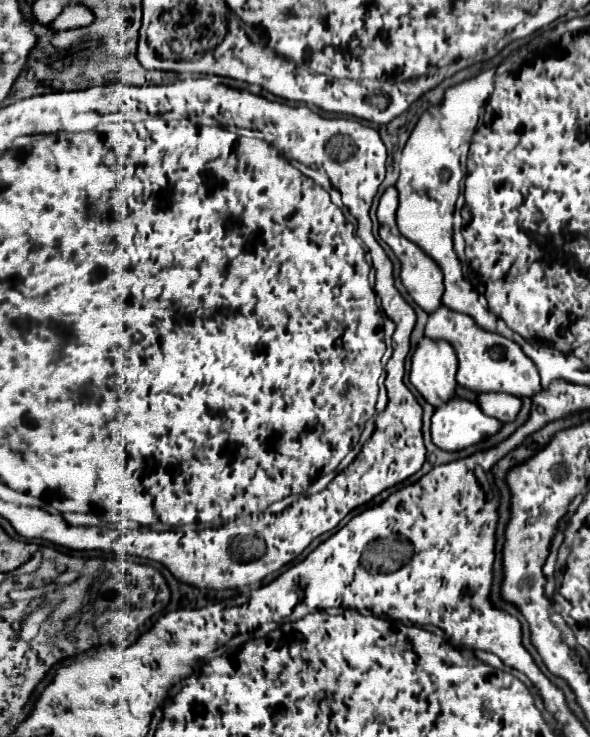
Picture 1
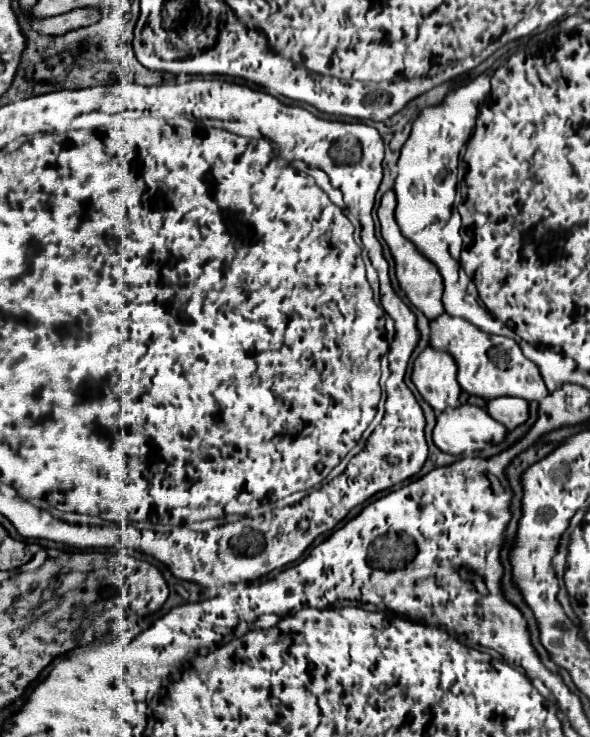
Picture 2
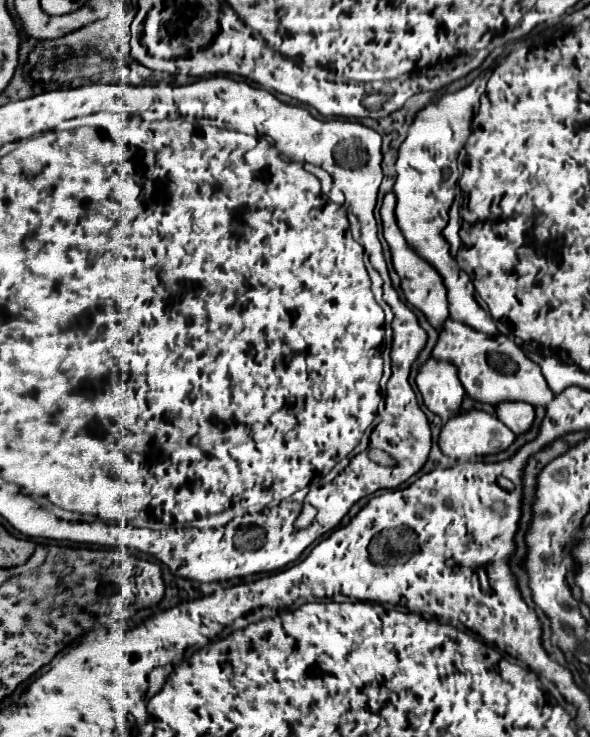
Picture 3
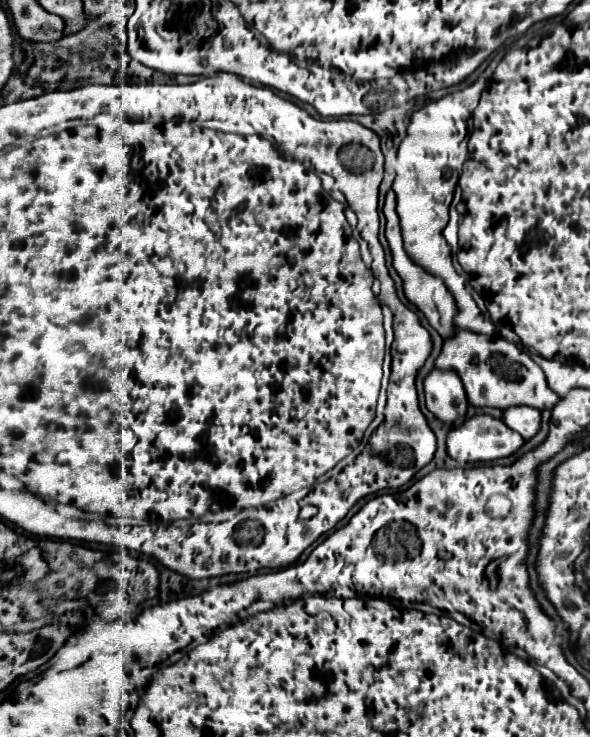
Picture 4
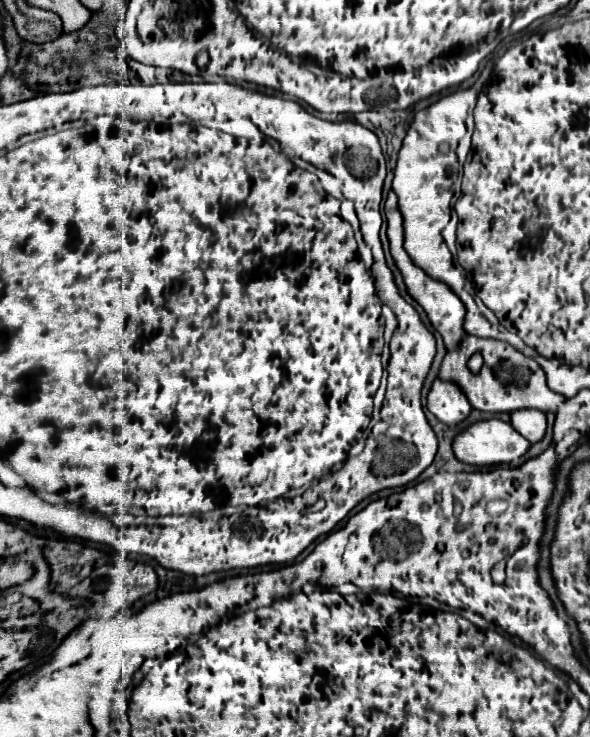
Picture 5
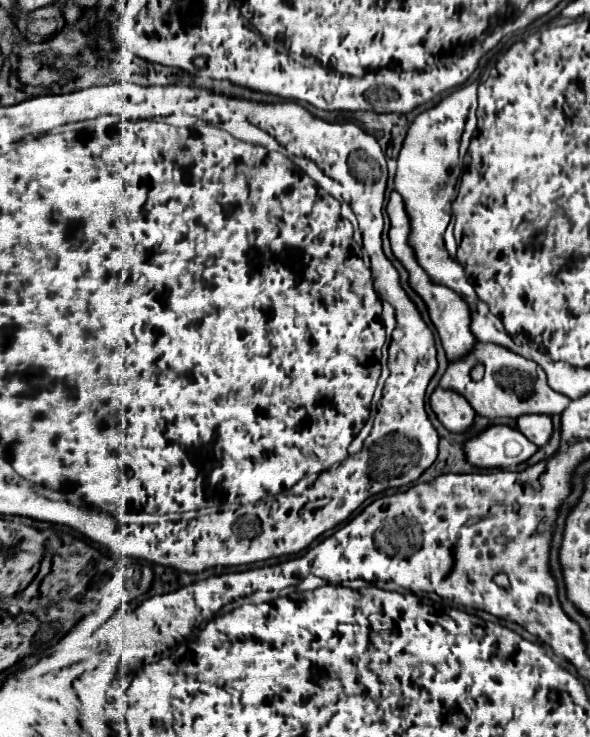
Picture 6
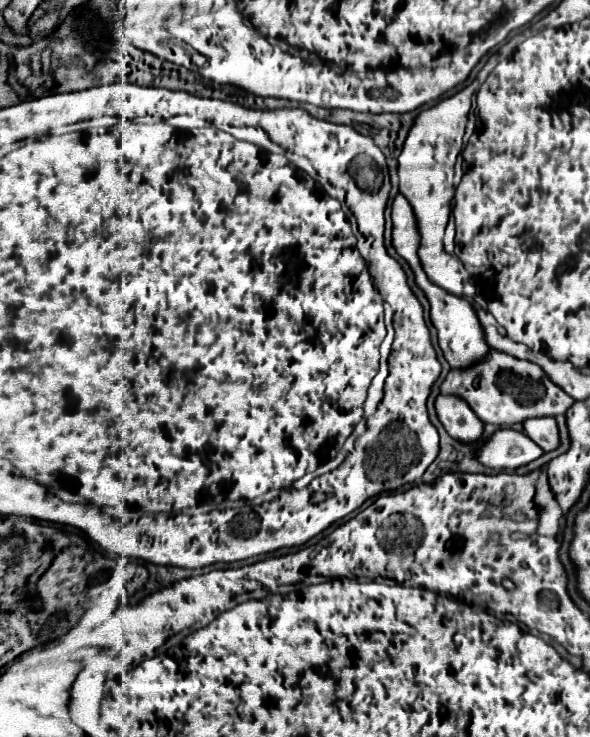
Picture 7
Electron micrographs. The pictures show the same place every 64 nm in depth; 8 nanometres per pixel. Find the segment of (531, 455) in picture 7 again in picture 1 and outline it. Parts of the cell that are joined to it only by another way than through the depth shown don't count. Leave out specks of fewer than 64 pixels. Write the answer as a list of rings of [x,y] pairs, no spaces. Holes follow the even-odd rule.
[[[452,398],[432,416],[432,442],[446,452],[466,450],[484,438],[498,434],[502,422],[486,416],[478,404]]]

